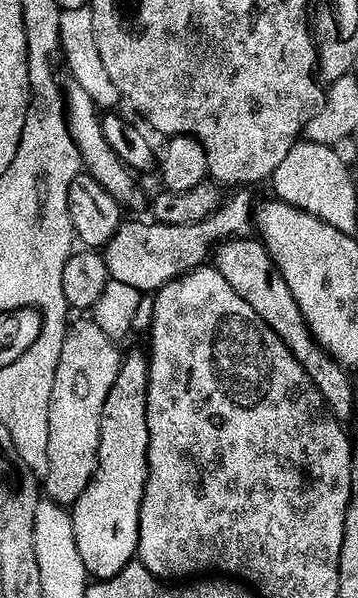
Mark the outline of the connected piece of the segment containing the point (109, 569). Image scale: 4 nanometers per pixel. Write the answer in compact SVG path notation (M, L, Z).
M145 352L126 353L120 375L108 391L108 403L100 419L100 451L98 469L88 483L84 495L72 506L76 547L91 578L107 581L138 556L140 539L140 507L146 489L148 467L148 383L150 359Z

